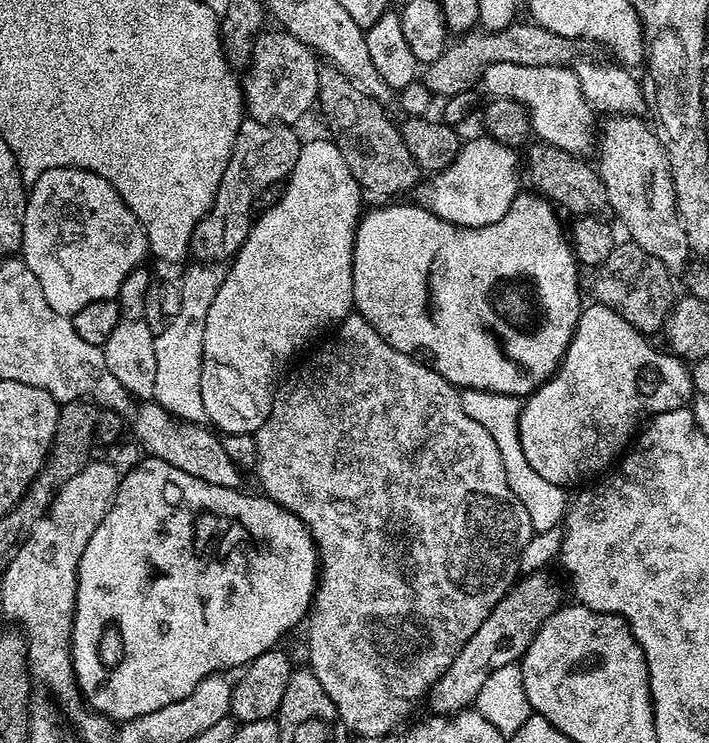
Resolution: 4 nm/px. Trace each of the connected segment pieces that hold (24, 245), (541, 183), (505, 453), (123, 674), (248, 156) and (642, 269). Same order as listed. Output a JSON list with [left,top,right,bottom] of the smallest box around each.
[[20,168,149,318],[526,143,609,217],[462,388,570,533],[72,458,318,722],[190,118,300,262],[592,242,674,334]]

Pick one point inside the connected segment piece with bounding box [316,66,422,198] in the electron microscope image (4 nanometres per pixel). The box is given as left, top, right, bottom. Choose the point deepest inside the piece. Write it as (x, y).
(374, 148)

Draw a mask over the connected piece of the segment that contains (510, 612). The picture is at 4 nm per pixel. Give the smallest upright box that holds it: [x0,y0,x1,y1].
[430,570,561,716]

